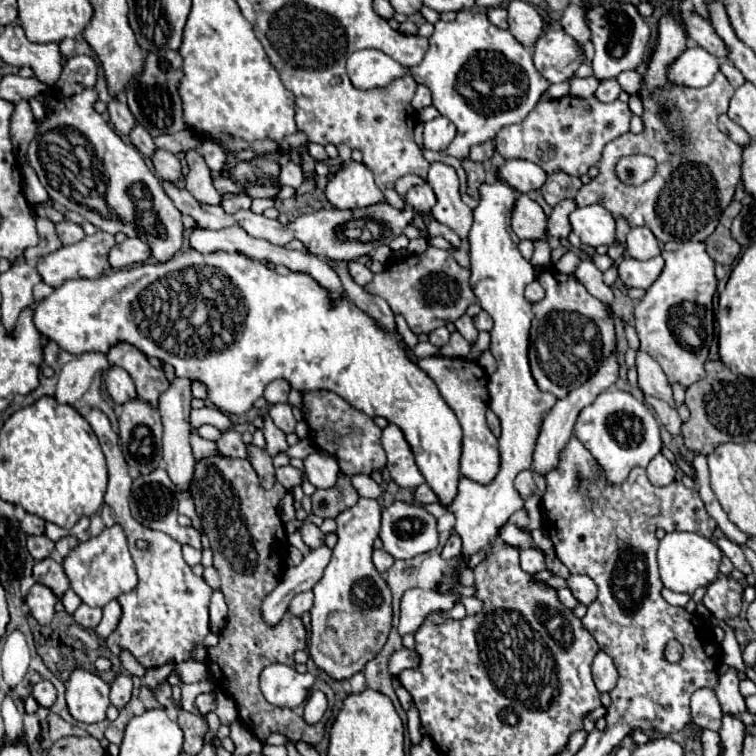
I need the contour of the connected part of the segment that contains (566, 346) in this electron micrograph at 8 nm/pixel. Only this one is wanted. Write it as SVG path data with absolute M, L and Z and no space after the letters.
M553 245L551 267L537 273L537 281L545 289L545 299L533 305L533 325L531 325L531 345L535 357L529 357L531 373L541 391L553 393L563 399L569 391L583 385L591 375L595 375L601 361L615 349L617 337L613 327L613 317L609 305L593 297L579 279L571 273L565 275L555 269L555 263L569 249L563 245Z

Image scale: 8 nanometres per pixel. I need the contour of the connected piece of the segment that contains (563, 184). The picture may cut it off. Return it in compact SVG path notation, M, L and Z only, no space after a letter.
M553 173L547 177L545 185L541 187L541 193L549 205L557 205L561 199L573 199L579 189L581 189L579 177L571 177L565 173Z

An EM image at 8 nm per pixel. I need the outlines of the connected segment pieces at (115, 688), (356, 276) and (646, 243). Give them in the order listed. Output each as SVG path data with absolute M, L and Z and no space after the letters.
M119 671L111 683L111 703L117 709L125 707L125 703L131 699L131 691L133 691L133 677L129 673Z
M349 261L345 267L347 267L349 275L353 277L353 281L355 281L355 283L359 283L359 285L365 285L365 283L369 283L369 281L371 281L371 277L373 277L371 269L369 269L367 265L361 265L361 263L357 263L357 261Z
M633 227L627 235L627 251L633 259L645 261L659 255L659 245L655 235L647 227Z

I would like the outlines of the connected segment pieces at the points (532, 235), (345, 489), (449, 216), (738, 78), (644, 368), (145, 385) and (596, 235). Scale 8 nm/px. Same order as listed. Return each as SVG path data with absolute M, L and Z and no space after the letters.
M527 195L517 197L517 203L513 207L511 227L519 239L527 239L527 241L547 241L549 239L547 215Z
M339 473L339 479L337 479L335 487L317 489L311 495L311 501L313 501L313 511L311 513L321 515L325 519L333 519L335 515L353 507L357 503L357 499L359 499L359 495L357 495L355 487L351 485L351 477Z
M433 163L429 169L427 183L433 187L437 195L433 217L439 223L449 225L463 241L467 241L473 211L459 197L459 179L457 179L455 169L443 163Z
M725 61L725 63L721 63L721 73L729 79L729 83L737 89L737 87L741 87L743 83L745 83L745 77L743 77L743 73L733 65L733 63L729 63L729 61Z
M641 349L637 351L637 373L639 373L639 387L645 395L659 397L659 399L667 401L671 407L675 407L673 393L671 393L671 387L667 383L663 369L651 355L647 355Z
M115 343L115 347L107 351L107 359L111 365L123 367L131 375L131 379L135 381L139 399L157 407L159 395L169 387L169 381L163 375L163 371L155 369L145 359L145 355L137 347L131 347L129 343Z
M603 205L577 207L569 215L573 233L589 247L611 245L615 241L615 219Z

